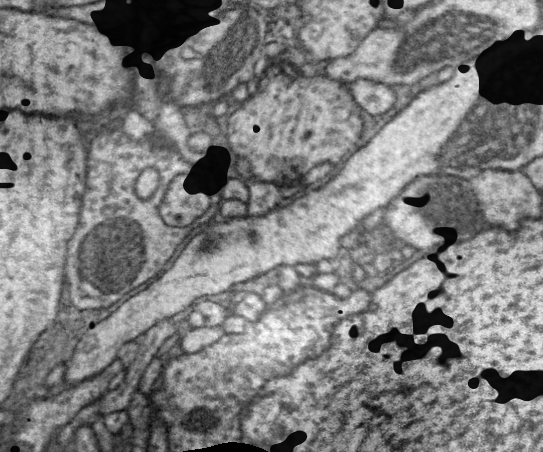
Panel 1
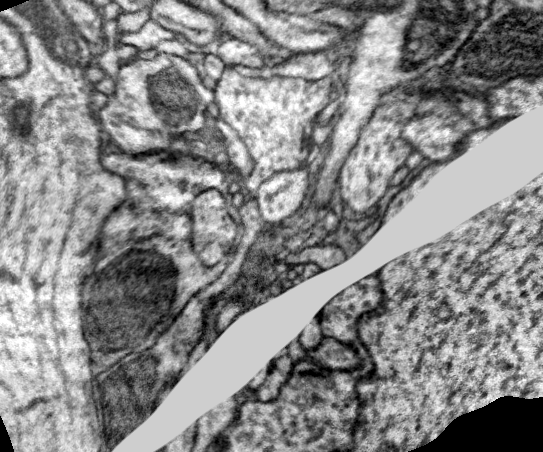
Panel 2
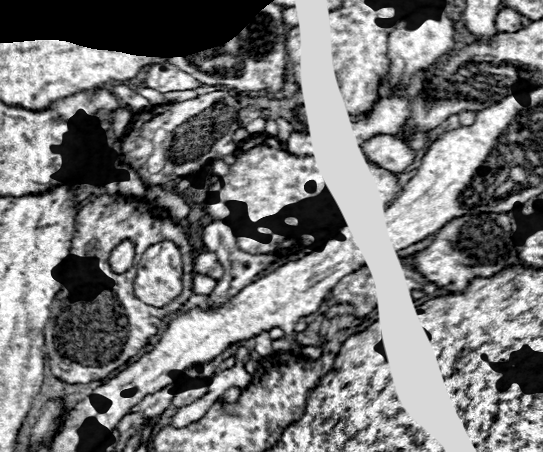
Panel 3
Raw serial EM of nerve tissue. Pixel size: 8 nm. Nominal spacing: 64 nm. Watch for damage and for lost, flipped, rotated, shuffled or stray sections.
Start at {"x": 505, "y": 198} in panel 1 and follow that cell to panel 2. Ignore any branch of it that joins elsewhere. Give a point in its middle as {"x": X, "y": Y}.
{"x": 539, "y": 98}

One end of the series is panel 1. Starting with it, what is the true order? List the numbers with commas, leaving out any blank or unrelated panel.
1, 3, 2

